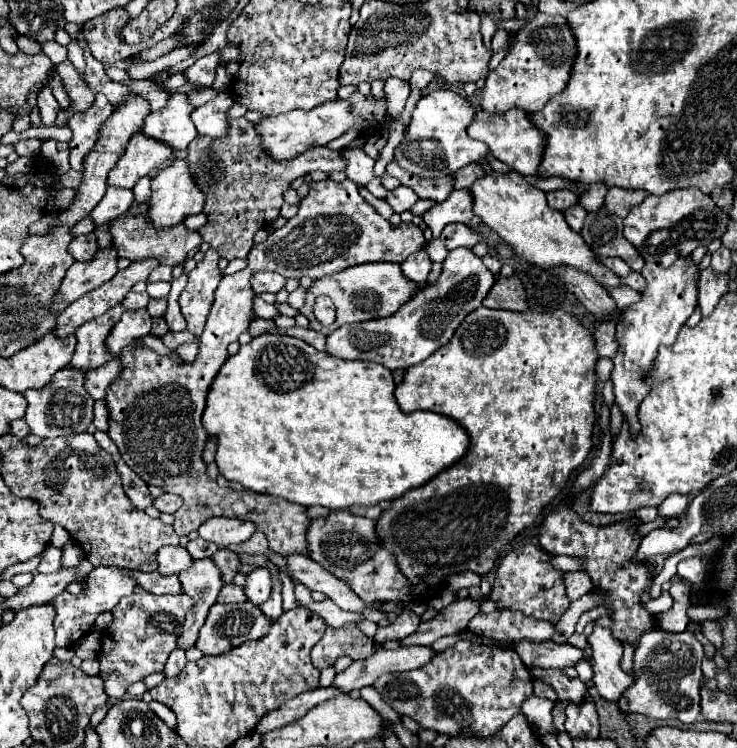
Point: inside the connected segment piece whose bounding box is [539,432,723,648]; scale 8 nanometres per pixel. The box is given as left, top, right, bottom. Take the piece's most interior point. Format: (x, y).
(606, 552)

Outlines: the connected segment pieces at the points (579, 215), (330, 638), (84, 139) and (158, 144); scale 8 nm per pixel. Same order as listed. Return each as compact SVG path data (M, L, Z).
M575 204L575 206L571 206L571 208L567 208L567 210L563 210L563 216L565 216L565 220L567 220L567 224L575 230L575 232L579 232L579 228L583 226L583 220L585 220L585 210L579 206L579 204Z
M347 622L341 628L327 626L323 638L311 650L311 662L315 668L323 670L335 664L337 658L349 656L353 660L367 658L375 650L375 644L365 636L355 622Z
M97 94L91 108L87 108L85 112L77 112L69 118L69 128L73 130L73 138L69 142L73 170L83 170L83 158L95 148L99 140L99 130L113 112L115 106L107 100L107 96Z
M139 130L127 142L127 150L119 156L117 164L109 172L107 182L121 188L133 188L139 178L147 176L153 168L159 168L171 156L171 152L173 148L169 144Z

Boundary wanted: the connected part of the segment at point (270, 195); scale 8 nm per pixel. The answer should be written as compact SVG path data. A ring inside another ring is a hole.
M247 118L231 120L231 132L225 138L197 136L189 144L187 162L193 168L193 174L197 174L199 188L207 194L203 210L207 214L207 224L199 228L199 234L203 236L203 242L217 250L225 260L247 258L255 232L269 226L279 216L283 192L295 178L313 170L345 170L347 164L341 150L329 150L325 146L311 148L291 160L273 160L261 148L261 134L257 126Z

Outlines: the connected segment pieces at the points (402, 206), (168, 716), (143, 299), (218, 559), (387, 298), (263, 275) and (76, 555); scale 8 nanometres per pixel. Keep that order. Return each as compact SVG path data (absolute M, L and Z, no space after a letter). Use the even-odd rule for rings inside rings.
M399 186L399 188L391 190L391 192L385 196L385 200L391 204L391 208L393 208L397 214L401 214L401 212L405 212L405 210L411 210L413 204L419 200L419 196L415 196L415 192L411 192L411 188Z
M149 702L149 708L167 724L167 728L169 730L173 730L175 732L175 726L177 726L177 718L175 718L175 714L167 708L167 706L163 706L163 704L159 704L159 702Z
M129 292L125 296L125 308L127 310L139 310L139 308L147 308L147 302L149 302L149 294L147 292Z
M217 550L215 558L211 556L211 560L215 560L215 564L221 570L225 582L231 582L233 576L239 572L239 566L241 566L239 556L235 552L231 552L231 550Z
M371 262L371 264L359 264L355 268L347 268L339 274L331 274L331 276L323 276L319 278L313 288L307 290L307 300L305 306L299 310L301 314L305 314L309 318L309 328L319 330L323 334L329 334L331 330L335 330L337 326L343 324L353 324L353 322L363 322L363 320L375 320L375 318L385 318L391 316L393 312L397 312L405 302L409 302L415 292L419 290L419 286L411 280L407 280L401 272L401 264L391 264L391 262ZM317 296L329 296L335 304L337 310L337 318L331 326L323 326L315 314L313 314L313 304Z
M257 272L253 278L251 278L251 288L257 292L257 294L263 294L263 292L279 292L285 288L285 278L277 272Z
M67 540L67 544L63 546L63 558L61 558L61 566L75 566L79 560L83 560L83 550L79 548L79 544L75 544L73 540Z

